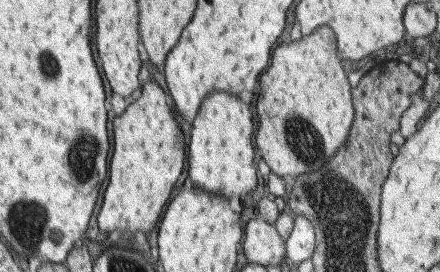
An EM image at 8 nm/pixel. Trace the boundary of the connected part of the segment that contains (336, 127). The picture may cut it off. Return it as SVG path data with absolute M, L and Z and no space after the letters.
M321 26L299 41L279 46L271 56L267 71L260 74L259 134L255 134L255 144L276 176L313 173L347 144L354 105L352 88L338 56L337 41L330 26Z

